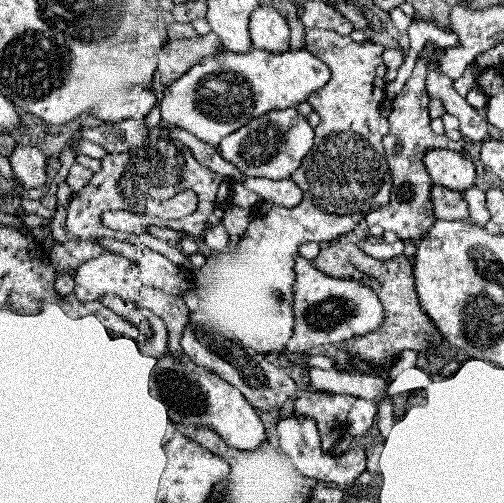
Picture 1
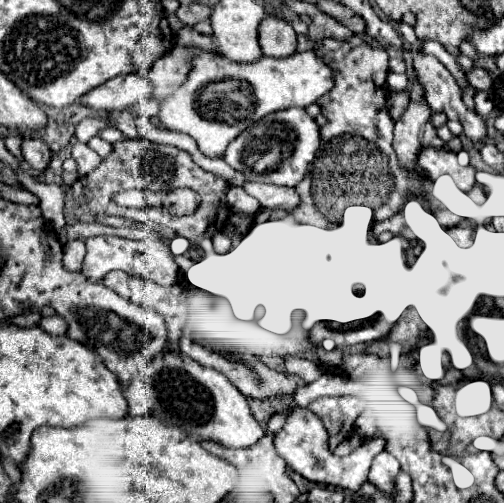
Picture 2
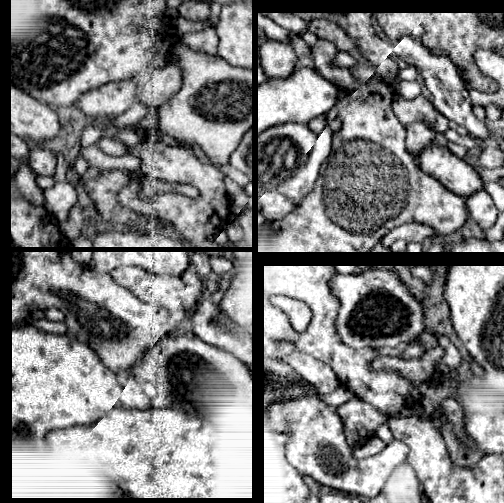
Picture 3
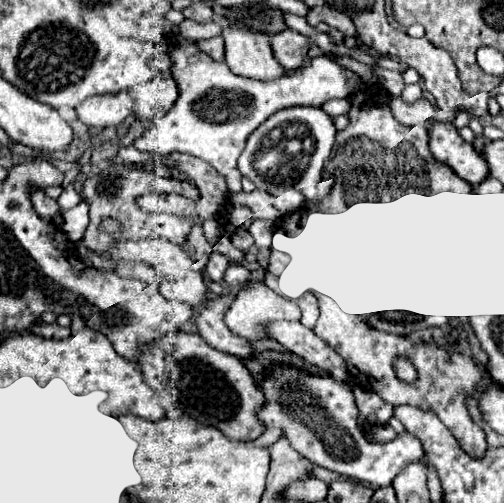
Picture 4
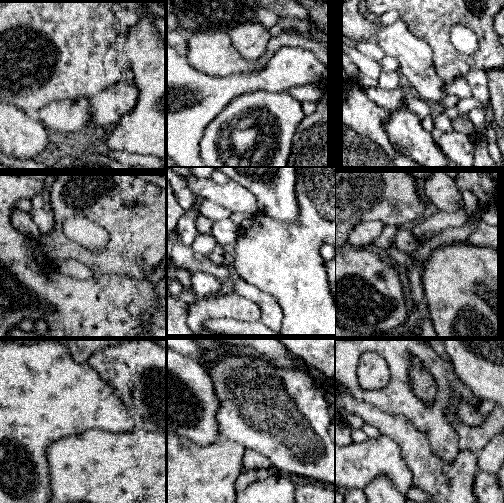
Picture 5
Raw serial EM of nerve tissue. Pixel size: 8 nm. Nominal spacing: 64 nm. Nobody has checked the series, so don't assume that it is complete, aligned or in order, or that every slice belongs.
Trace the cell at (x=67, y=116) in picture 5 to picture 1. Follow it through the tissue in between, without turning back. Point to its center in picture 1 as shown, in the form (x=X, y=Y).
(x=134, y=103)

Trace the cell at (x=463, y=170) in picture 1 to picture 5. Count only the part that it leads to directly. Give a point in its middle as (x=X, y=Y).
(x=404, y=129)

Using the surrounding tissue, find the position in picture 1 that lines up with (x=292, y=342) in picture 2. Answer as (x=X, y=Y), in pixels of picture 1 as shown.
(x=288, y=337)

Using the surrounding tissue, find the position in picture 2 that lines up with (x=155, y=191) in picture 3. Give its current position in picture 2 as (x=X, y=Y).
(x=149, y=190)

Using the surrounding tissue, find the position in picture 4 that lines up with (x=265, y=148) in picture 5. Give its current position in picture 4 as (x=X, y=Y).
(x=301, y=159)

